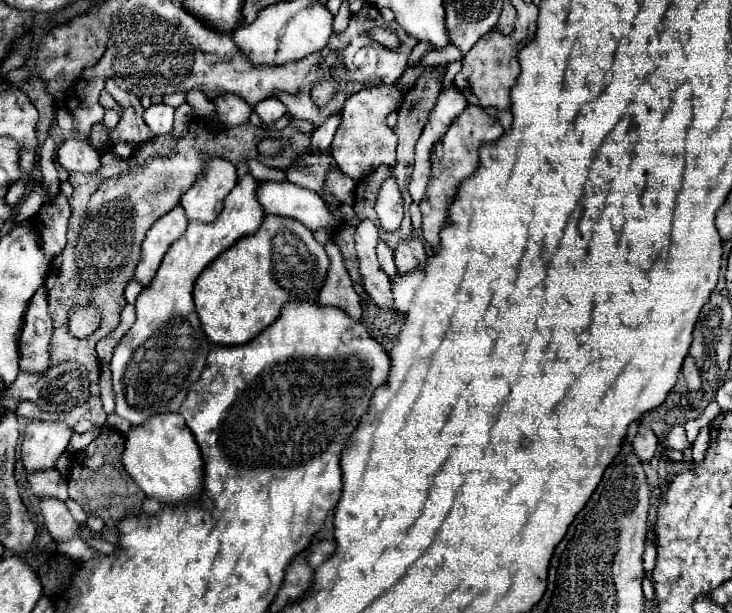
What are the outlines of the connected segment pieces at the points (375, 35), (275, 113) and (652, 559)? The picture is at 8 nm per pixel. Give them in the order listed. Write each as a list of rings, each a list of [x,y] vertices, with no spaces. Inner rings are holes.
[[[372,28],[372,30],[368,30],[366,34],[368,34],[374,42],[378,42],[378,44],[382,44],[382,46],[386,46],[386,48],[388,48],[388,44],[394,44],[394,48],[400,44],[400,38],[398,38],[396,32],[390,30],[390,28]]]
[[[278,98],[262,100],[254,106],[254,110],[256,110],[256,114],[260,116],[260,120],[264,124],[272,124],[272,122],[276,122],[278,118],[282,118],[286,114],[286,106]]]
[[[646,542],[646,552],[644,552],[644,570],[647,575],[652,573],[656,563],[656,546],[652,542]]]

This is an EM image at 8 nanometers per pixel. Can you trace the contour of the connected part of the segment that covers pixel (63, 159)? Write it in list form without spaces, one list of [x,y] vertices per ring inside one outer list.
[[[66,140],[58,150],[58,162],[68,172],[96,174],[100,170],[100,154],[80,140]]]

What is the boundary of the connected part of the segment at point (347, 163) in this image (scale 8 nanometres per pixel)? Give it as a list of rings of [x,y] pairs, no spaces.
[[[372,86],[352,94],[348,104],[344,104],[342,124],[336,130],[332,142],[332,156],[338,162],[340,170],[352,180],[360,180],[380,166],[384,146],[388,146],[394,138],[394,132],[386,124],[386,116],[400,108],[402,96],[404,94],[400,92],[398,86]]]

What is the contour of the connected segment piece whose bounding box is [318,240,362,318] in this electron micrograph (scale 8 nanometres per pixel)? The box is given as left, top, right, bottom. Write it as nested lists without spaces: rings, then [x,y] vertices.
[[[332,240],[326,244],[326,254],[330,258],[330,268],[328,268],[324,286],[320,288],[318,302],[322,306],[338,306],[338,308],[346,310],[350,316],[360,318],[360,314],[362,314],[360,298],[352,288],[352,280],[344,268],[342,254]]]

